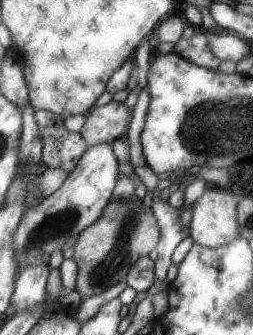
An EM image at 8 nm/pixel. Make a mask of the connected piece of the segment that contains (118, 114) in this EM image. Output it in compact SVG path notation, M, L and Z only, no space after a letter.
M112 100L94 107L86 116L86 123L79 133L89 146L112 143L125 133L131 117L125 103Z

